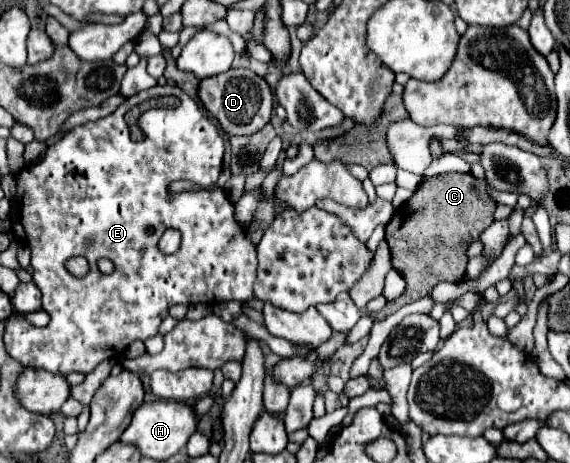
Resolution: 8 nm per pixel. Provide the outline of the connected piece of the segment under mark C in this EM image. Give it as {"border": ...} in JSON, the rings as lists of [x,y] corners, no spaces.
{"border":[[[445,173],[433,179],[423,179],[413,199],[401,205],[385,227],[385,241],[391,249],[392,266],[405,277],[407,289],[381,313],[375,313],[373,319],[379,321],[385,313],[393,313],[403,305],[425,297],[439,281],[461,281],[467,263],[467,245],[493,223],[495,207],[497,205],[489,197],[485,181],[473,175]]]}

